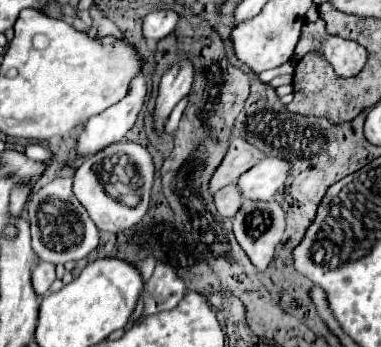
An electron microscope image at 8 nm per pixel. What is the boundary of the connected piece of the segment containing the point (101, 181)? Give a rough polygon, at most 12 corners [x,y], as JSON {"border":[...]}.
{"border":[[138,143],[86,159],[74,195],[100,231],[148,213],[154,165]]}

